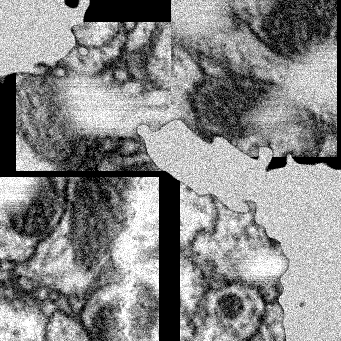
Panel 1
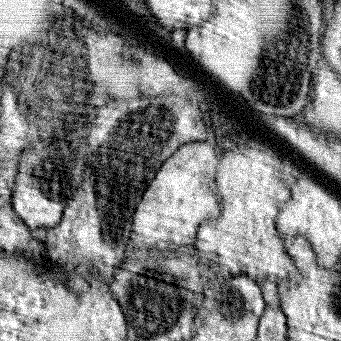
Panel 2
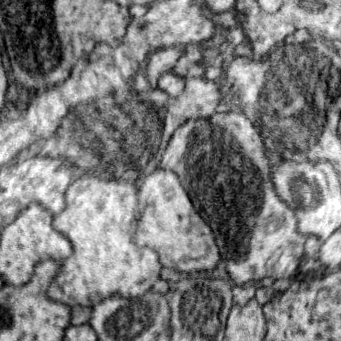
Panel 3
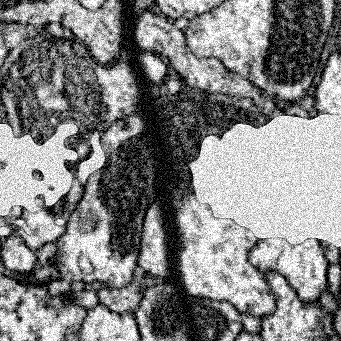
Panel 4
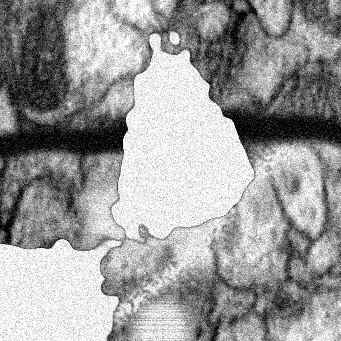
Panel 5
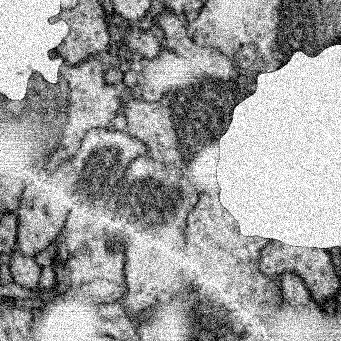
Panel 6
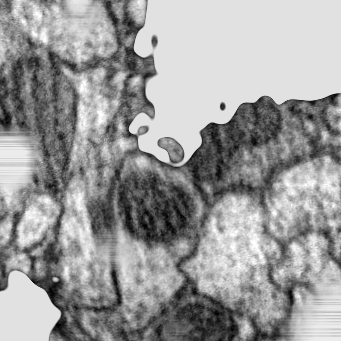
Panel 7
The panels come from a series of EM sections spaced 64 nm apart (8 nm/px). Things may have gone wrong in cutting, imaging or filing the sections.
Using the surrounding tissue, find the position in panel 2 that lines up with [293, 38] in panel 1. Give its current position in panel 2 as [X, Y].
[267, 90]

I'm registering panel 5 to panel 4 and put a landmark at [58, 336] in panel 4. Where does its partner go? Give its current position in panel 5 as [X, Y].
[288, 340]

